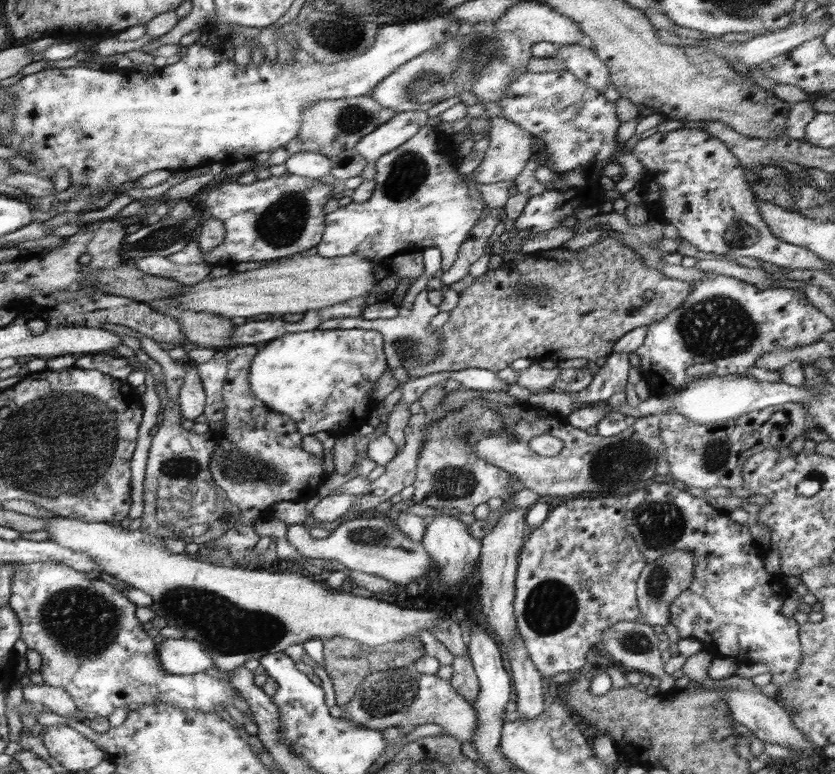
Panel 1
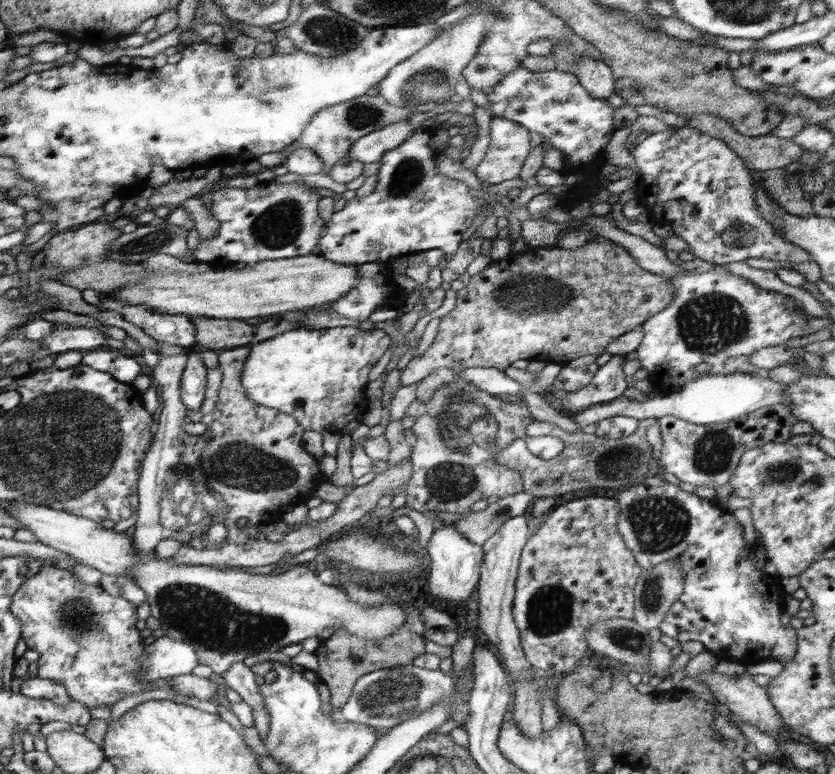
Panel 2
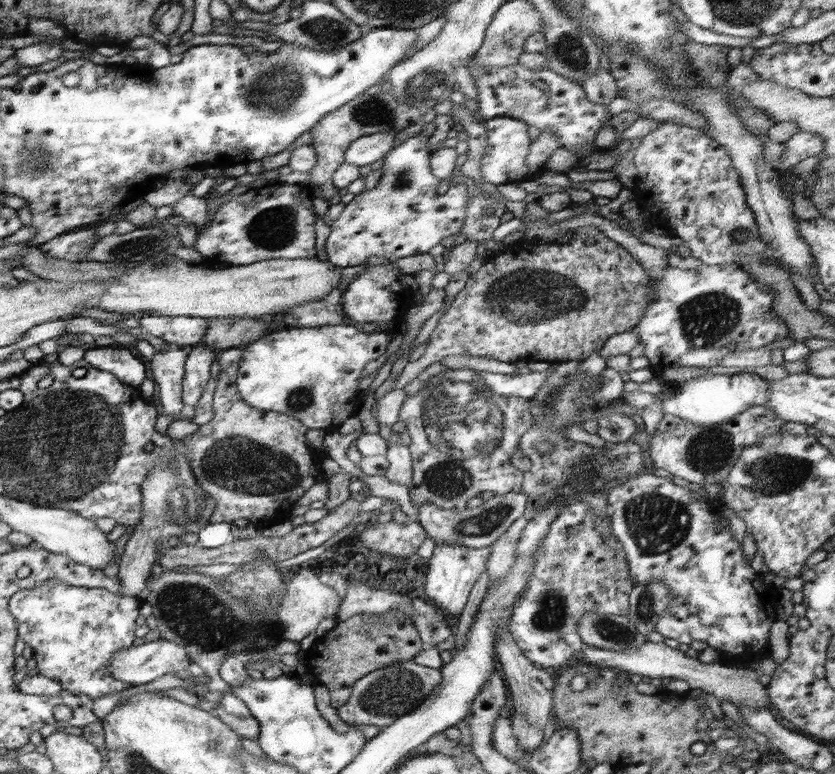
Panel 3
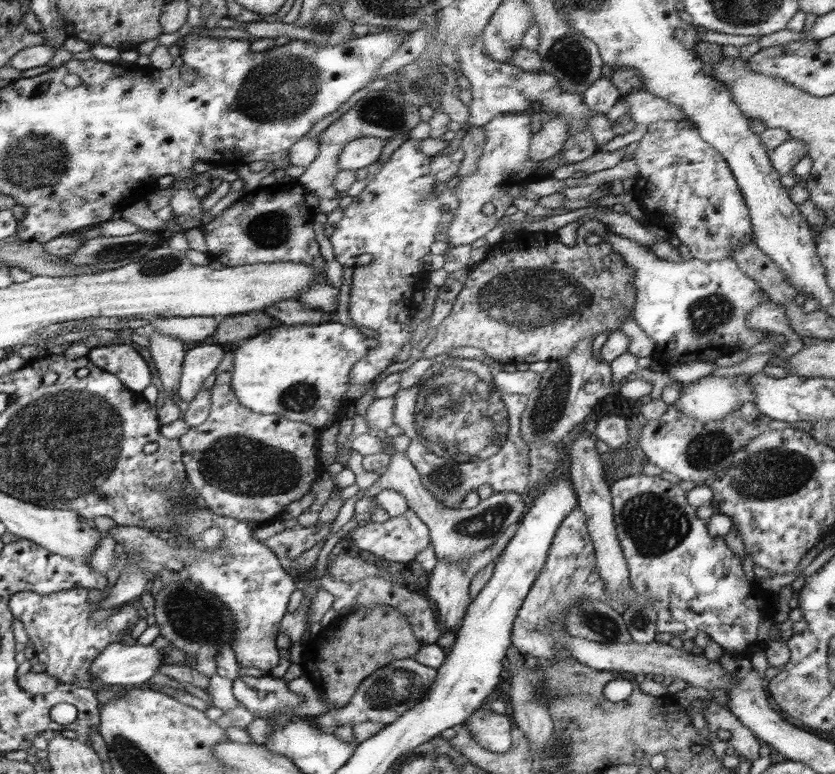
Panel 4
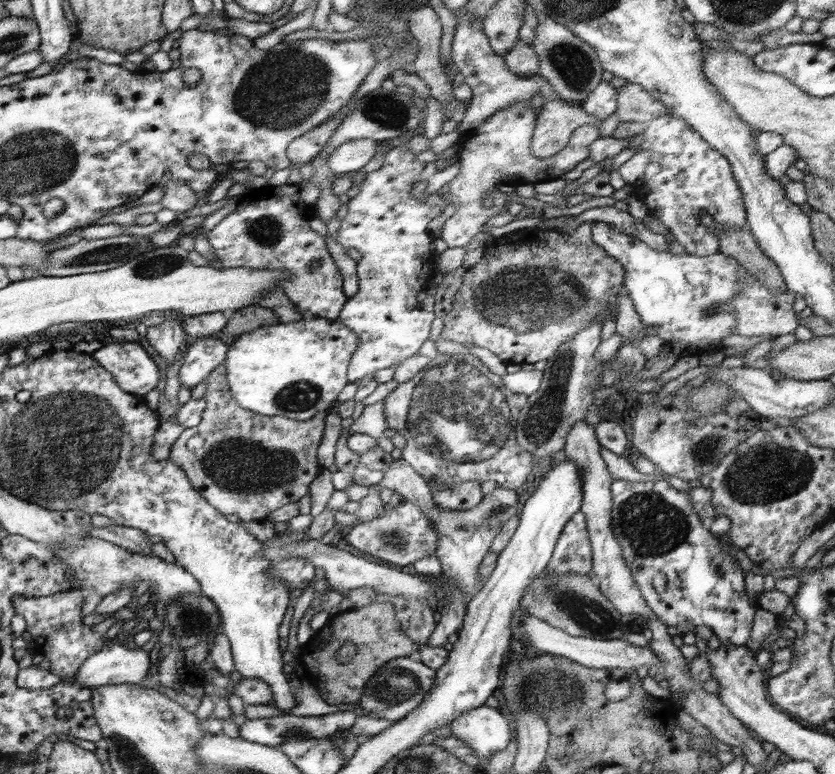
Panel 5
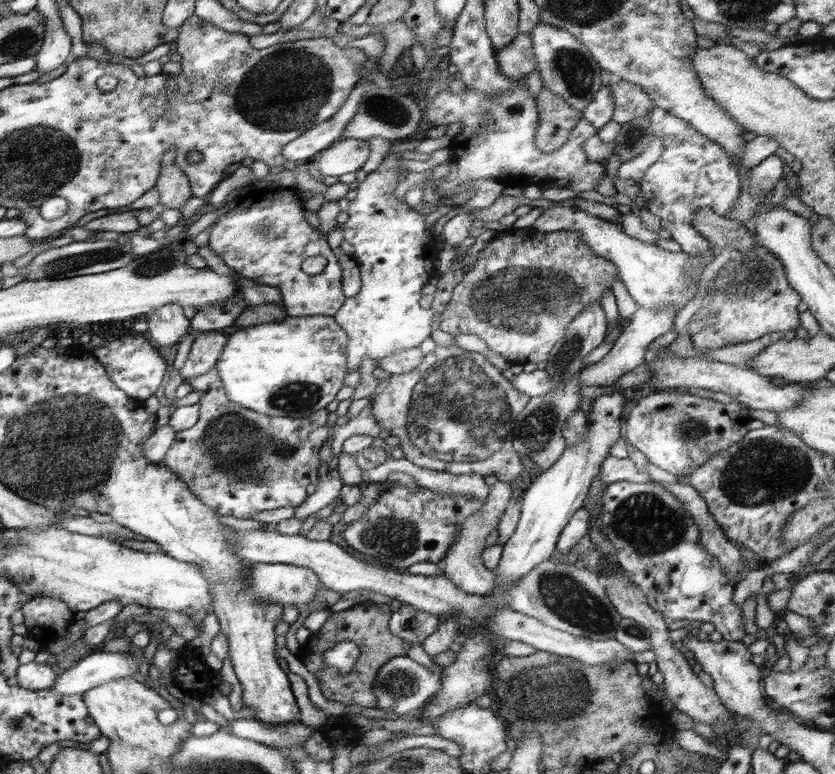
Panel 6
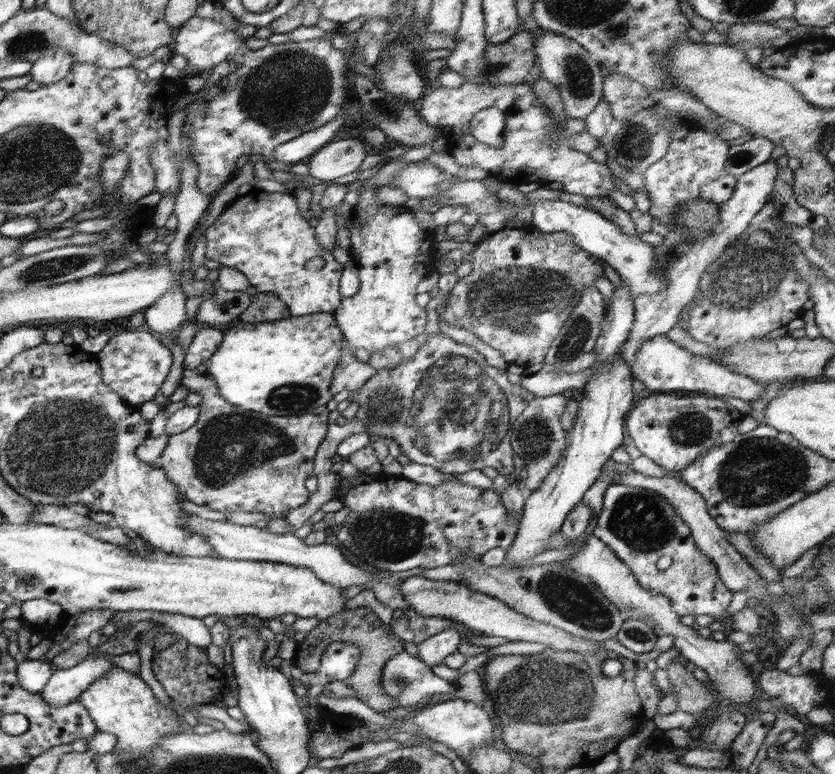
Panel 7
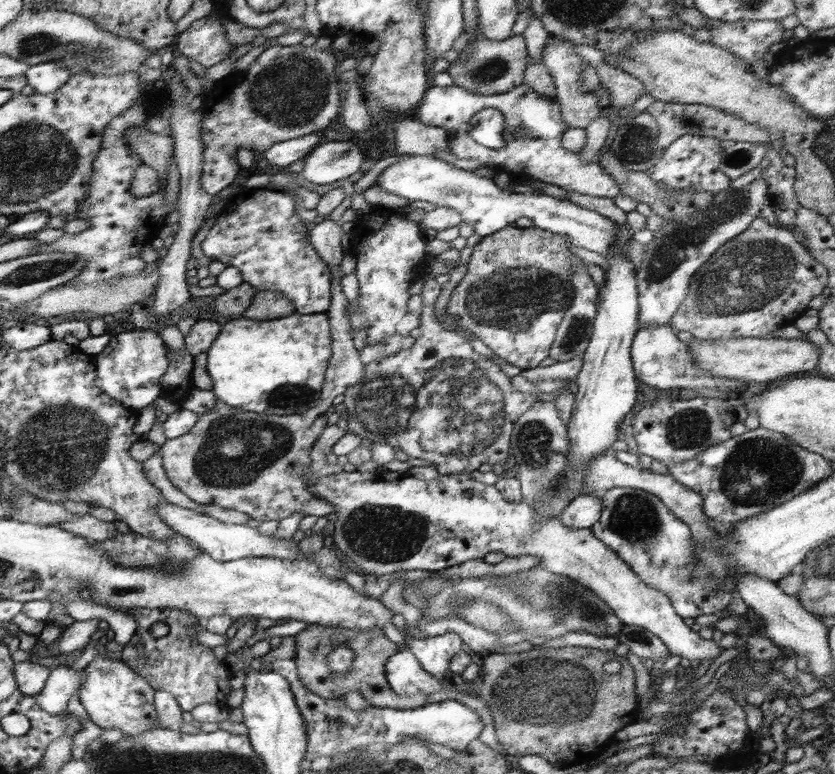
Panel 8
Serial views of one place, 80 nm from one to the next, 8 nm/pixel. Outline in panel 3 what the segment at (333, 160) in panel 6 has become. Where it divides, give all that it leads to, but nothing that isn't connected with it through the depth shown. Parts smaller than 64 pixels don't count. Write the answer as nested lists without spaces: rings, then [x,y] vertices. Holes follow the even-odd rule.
[[[382,132],[358,138],[344,153],[344,162],[362,167],[384,159],[394,147],[396,134],[396,132]]]

